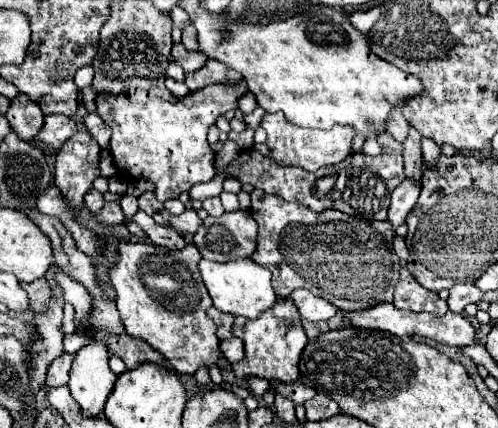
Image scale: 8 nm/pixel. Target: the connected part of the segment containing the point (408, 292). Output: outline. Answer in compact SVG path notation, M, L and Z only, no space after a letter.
M406 268L400 270L400 280L394 292L394 306L410 312L430 312L434 316L444 316L448 312L448 304L436 292L424 290L420 284L416 284L414 276Z

